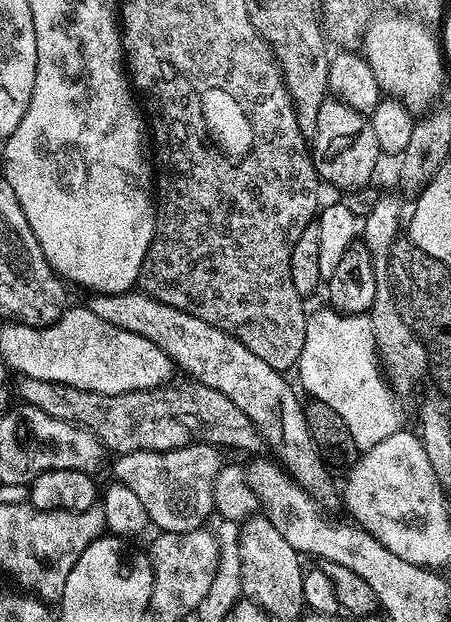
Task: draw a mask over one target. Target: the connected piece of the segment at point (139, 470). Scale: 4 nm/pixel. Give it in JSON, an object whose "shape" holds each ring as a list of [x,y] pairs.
{"shape":[[[202,441],[176,451],[134,451],[116,458],[114,478],[141,497],[141,505],[147,507],[148,520],[154,526],[156,523],[159,531],[197,531],[206,524],[203,522],[207,518],[212,518],[215,510],[213,481],[221,466],[219,455],[220,448]]]}

